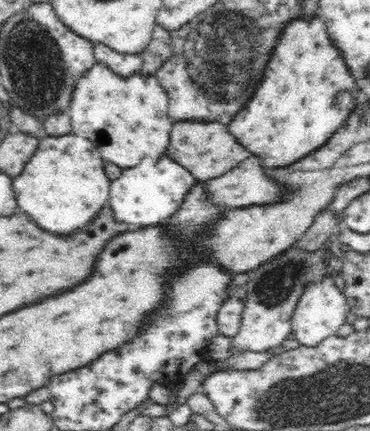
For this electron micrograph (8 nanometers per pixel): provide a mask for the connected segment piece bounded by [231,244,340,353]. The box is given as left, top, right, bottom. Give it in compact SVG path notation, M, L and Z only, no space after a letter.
M293 245L292 248L277 254L270 261L266 261L260 268L250 273L250 281L245 285L246 298L244 299L244 312L242 326L237 336L232 337L231 345L233 353L236 351L252 351L264 353L273 347L279 347L288 335L292 333L290 320L295 314L295 308L308 286L317 286L328 278L328 264L333 256L340 255L340 249L335 246L324 245L316 250L304 250L301 246Z

